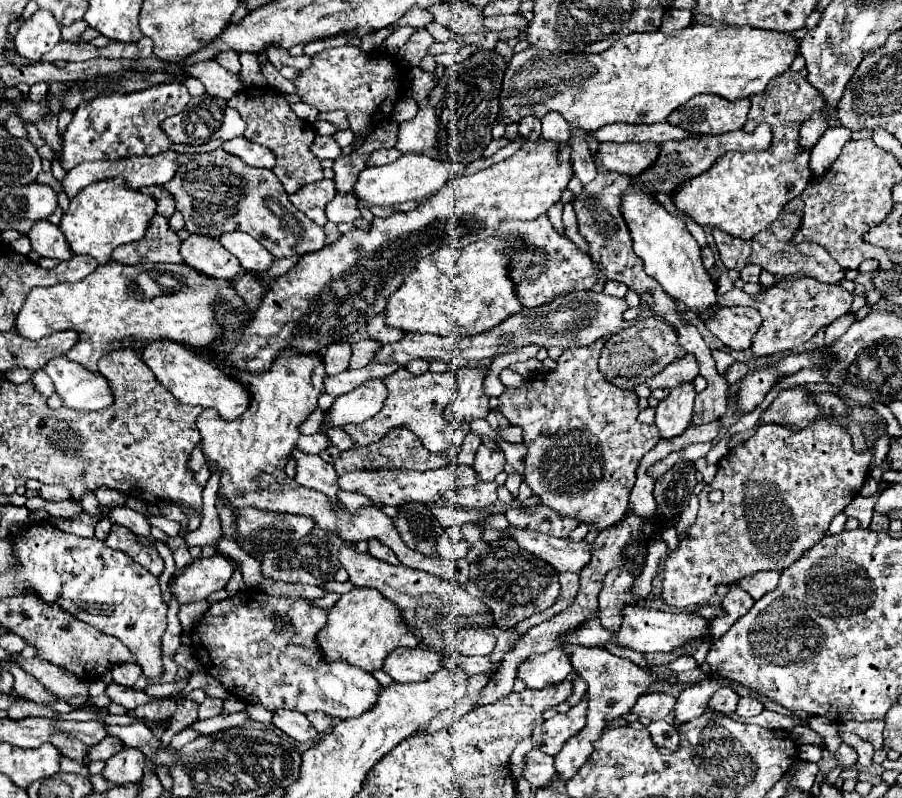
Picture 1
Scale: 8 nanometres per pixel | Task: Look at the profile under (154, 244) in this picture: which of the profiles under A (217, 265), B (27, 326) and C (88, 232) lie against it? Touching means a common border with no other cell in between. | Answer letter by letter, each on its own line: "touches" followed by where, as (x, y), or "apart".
A: touches (179, 252)
B: touches (144, 263)
C: touches (135, 241)

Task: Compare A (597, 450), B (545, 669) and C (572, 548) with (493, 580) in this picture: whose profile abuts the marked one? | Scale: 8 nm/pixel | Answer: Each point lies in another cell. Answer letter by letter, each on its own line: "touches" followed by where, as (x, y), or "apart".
A: apart
B: apart
C: touches (532, 554)

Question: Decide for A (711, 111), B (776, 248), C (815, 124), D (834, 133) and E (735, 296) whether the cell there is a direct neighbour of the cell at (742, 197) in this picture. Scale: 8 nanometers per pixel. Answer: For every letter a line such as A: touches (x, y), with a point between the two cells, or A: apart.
A: touches (747, 113)
B: touches (760, 230)
C: touches (799, 129)
D: touches (809, 163)
E: apart

